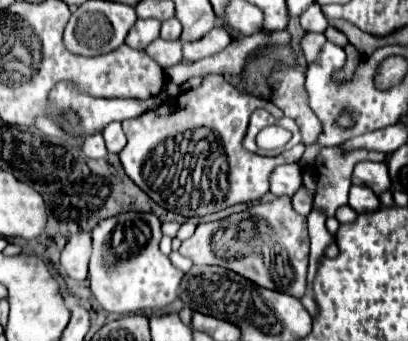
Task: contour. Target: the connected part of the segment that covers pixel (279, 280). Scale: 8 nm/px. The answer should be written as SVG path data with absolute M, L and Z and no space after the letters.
M279 196L271 202L253 202L239 214L199 224L195 234L181 244L179 252L191 258L193 264L211 264L233 270L263 288L297 298L307 292L307 218L293 210L289 196Z

